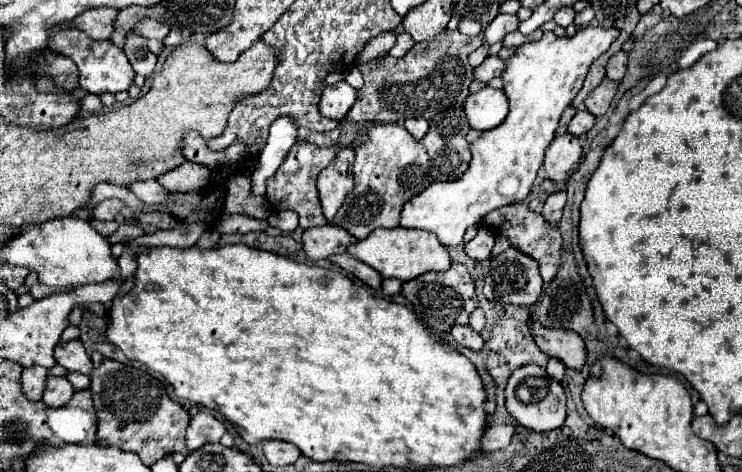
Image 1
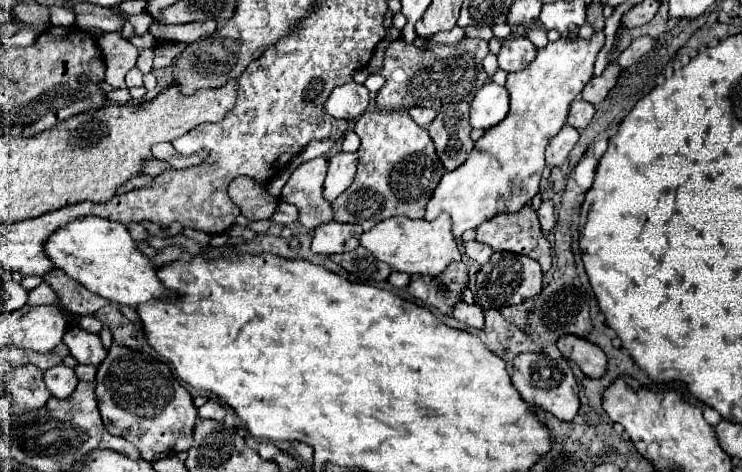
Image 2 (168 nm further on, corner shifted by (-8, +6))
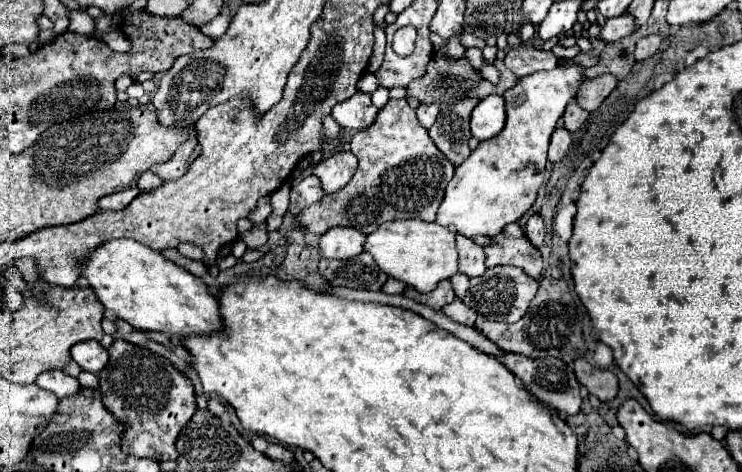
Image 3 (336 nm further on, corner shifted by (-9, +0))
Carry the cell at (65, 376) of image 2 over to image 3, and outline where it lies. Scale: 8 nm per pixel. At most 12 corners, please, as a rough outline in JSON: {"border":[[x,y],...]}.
{"border":[[44,371],[36,383],[56,397],[74,395],[78,379],[64,371]]}

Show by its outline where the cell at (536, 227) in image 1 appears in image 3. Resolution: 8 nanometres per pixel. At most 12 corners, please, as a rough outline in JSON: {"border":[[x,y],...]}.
{"border":[[518,223],[506,225],[490,247],[486,267],[514,265],[540,277],[542,255]]}

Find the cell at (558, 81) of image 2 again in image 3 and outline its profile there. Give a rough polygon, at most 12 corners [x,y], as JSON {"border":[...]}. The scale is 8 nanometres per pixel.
{"border":[[536,71],[506,127],[456,167],[438,225],[494,237],[534,205],[550,135],[584,81]]}

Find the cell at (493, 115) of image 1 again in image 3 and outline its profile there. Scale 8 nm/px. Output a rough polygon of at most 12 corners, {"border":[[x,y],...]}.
{"border":[[484,97],[472,111],[472,137],[496,137],[506,121],[504,99]]}

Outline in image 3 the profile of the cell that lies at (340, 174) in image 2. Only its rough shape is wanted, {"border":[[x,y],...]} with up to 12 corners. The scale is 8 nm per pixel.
{"border":[[334,153],[312,175],[324,193],[342,189],[356,171],[352,153]]}

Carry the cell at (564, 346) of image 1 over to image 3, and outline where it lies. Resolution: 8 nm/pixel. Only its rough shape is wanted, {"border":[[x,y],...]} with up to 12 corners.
{"border":[[574,361],[580,385],[602,403],[616,397],[614,373]]}

